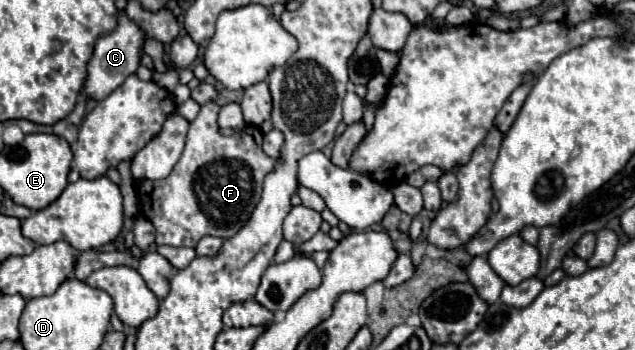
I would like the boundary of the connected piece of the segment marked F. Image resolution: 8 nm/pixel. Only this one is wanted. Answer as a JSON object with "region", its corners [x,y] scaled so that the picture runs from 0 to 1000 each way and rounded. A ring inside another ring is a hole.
{"region":[[[339,291],[320,297],[313,331],[301,349],[291,429],[276,480],[269,486],[269,497],[254,514],[228,514],[228,509],[213,514],[222,611],[244,646],[247,697],[307,709],[307,697],[323,674],[342,674],[348,686],[370,674],[386,646],[395,606],[408,583],[417,503],[430,491],[436,474],[436,451],[420,446],[411,411],[414,411],[414,377],[405,360],[386,360],[370,389],[345,383],[342,297]]]}

